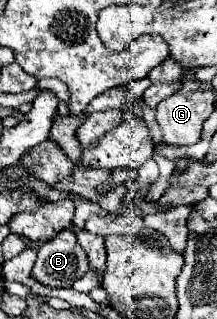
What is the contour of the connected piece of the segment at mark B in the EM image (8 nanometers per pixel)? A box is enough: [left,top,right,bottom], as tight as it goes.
[32,230,88,288]

